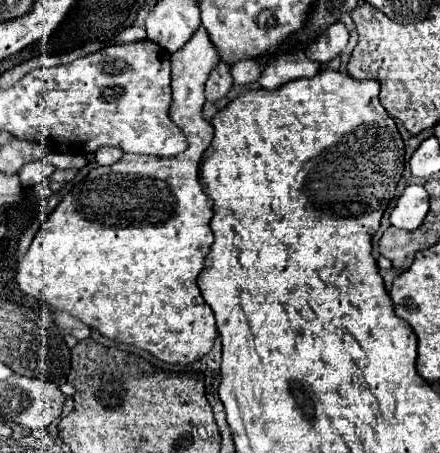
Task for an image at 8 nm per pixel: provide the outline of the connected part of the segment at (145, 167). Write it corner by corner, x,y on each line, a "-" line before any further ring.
200,26
196,30
196,34
184,44
182,50
174,52
170,56
170,62
172,62
172,104
170,104
170,118
174,120
174,124
182,130
182,134
186,136
186,142
188,142
188,148
184,152
180,152
178,156
170,156
170,158
156,158
156,156
134,156
134,154
124,154
122,160
118,160
116,164
112,166
104,166
104,168
92,168
90,174
80,182
76,184
64,198
62,202
56,206
56,210
48,216
48,220
40,226
40,230
36,232
26,256
20,258
18,262
18,274
16,274
16,282
18,282
18,288
28,294
28,296
34,296
38,298
40,302
52,306
54,310
60,310
60,312
68,312
72,314
74,318
82,320
86,326
98,330
102,336
106,338
112,338
112,340
118,340
118,342
124,342
124,344
132,344
132,346
138,346
138,348
144,348
148,350
150,354
154,354
156,358
168,362
168,364
192,364
196,360
200,360
202,356
206,356
210,350
212,350
212,344
214,344
214,338
216,338
216,320
214,320
214,314
210,310
210,306
204,302
204,298
200,296
200,290
198,290
198,274
202,272
204,268
204,258
206,254
210,252
210,244
214,240
212,236
212,230
210,230
210,218
212,218
212,200
204,194
202,190
202,184
200,184
200,178
198,178
198,166
200,166
200,158
204,154
204,150
210,146
212,142
212,134
214,134
214,128
210,122
204,120
202,116
202,106
206,102
204,98
204,82
208,78
208,74
216,68
216,64
220,62
220,54
218,50
214,48
214,44
210,42
204,26

